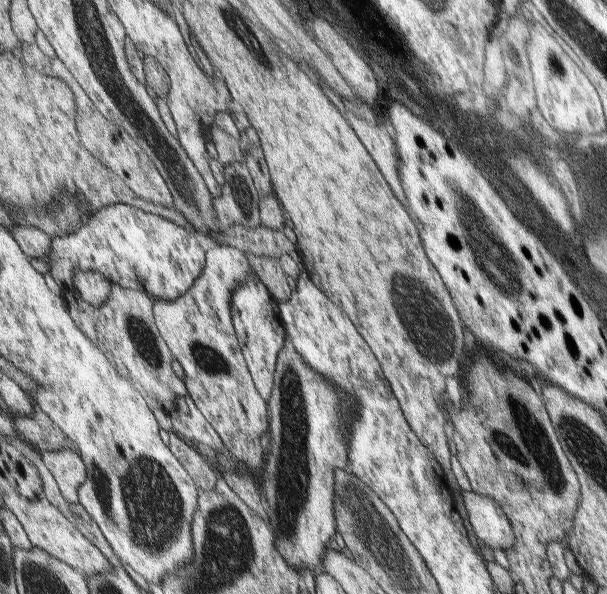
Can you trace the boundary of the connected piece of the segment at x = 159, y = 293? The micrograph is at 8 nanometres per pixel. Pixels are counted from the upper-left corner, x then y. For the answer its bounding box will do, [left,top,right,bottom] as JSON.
[47,203,207,300]

